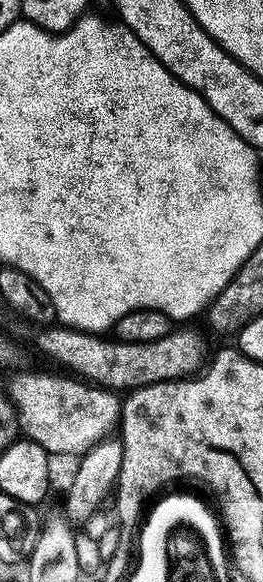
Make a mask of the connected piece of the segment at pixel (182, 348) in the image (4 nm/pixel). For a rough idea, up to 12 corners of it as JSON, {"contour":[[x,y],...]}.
{"contour":[[48,327],[41,349],[99,388],[131,391],[205,368],[196,329],[130,343]]}

